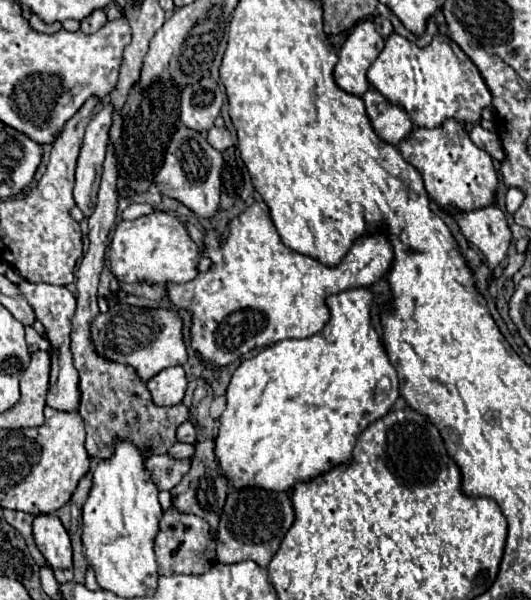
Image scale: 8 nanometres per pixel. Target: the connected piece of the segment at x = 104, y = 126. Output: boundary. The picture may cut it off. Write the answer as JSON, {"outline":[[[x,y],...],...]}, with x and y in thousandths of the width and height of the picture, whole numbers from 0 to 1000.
{"outline":[[[200,172],[200,178],[162,212],[162,228],[147,262],[139,332],[151,352],[158,355],[158,362],[169,362],[173,348],[181,345],[181,325],[188,312],[207,198],[211,198],[211,178]]]}

